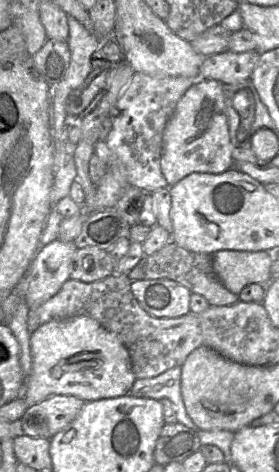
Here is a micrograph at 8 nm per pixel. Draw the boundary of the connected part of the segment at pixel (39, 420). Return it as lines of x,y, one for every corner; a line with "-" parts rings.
53,395
29,406
18,421
18,430
30,437
50,439
76,418
84,404
72,395

